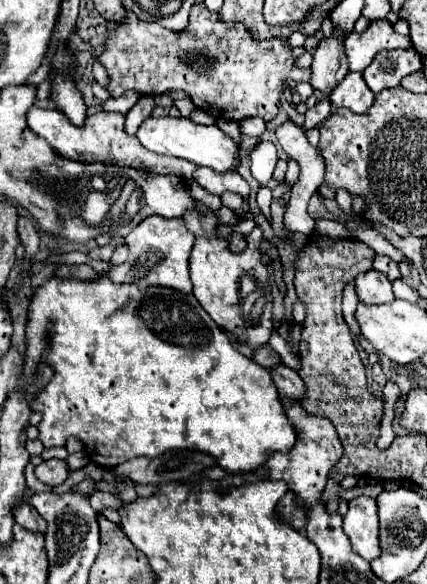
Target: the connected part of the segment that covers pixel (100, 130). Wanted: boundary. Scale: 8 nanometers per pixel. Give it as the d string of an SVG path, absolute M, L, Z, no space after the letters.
M30 108L28 110L28 126L32 132L36 132L38 136L42 136L52 150L62 156L62 158L70 158L70 160L86 160L86 162L94 162L94 160L102 160L108 164L118 164L118 166L134 166L140 170L148 170L154 174L175 174L185 177L184 181L192 178L192 174L198 168L192 162L186 162L181 158L154 154L150 150L146 150L136 136L128 136L124 132L124 116L122 114L114 114L114 112L98 112L94 116L88 116L84 126L74 126L66 114L60 110L42 110L42 108Z

